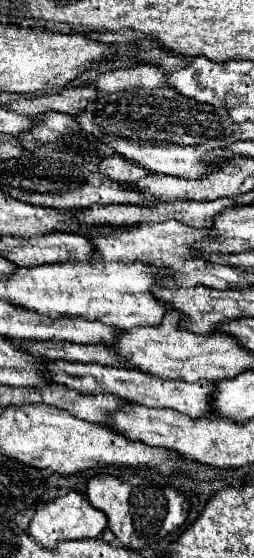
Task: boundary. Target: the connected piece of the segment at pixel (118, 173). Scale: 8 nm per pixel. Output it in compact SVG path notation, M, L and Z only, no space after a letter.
M108 156L98 164L98 172L108 176L114 182L136 182L144 176L152 176L152 172L148 172L146 168L126 162L120 156Z

